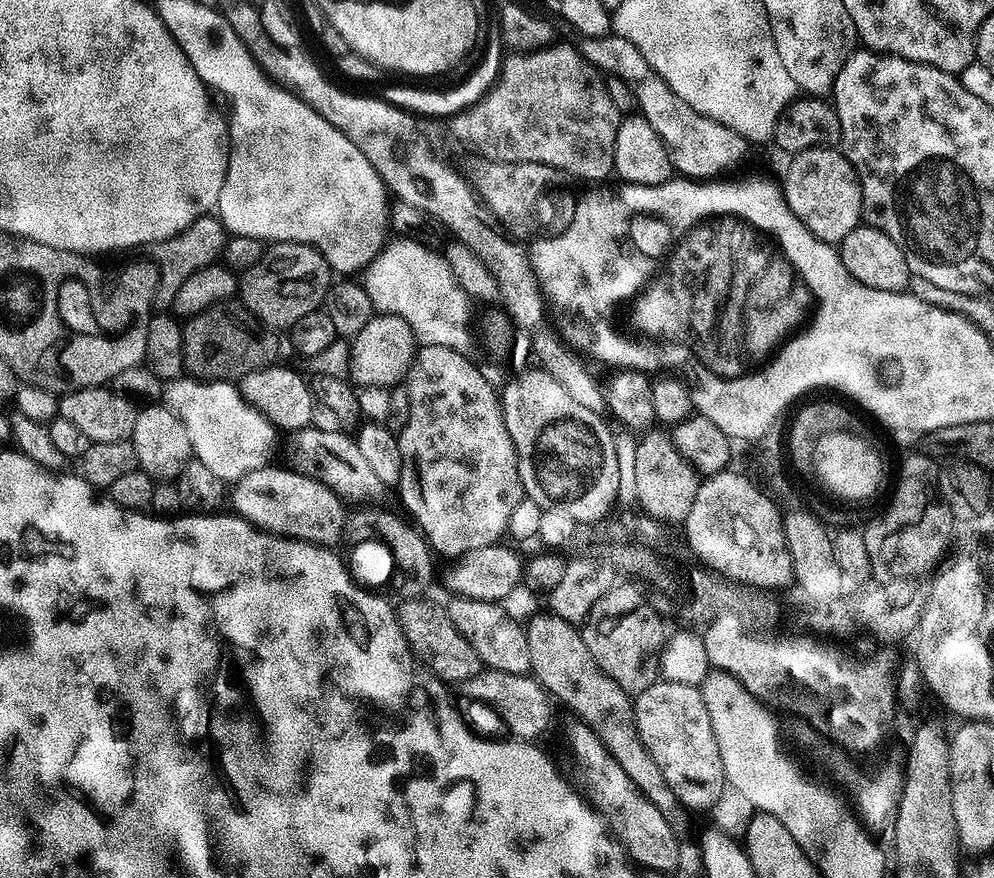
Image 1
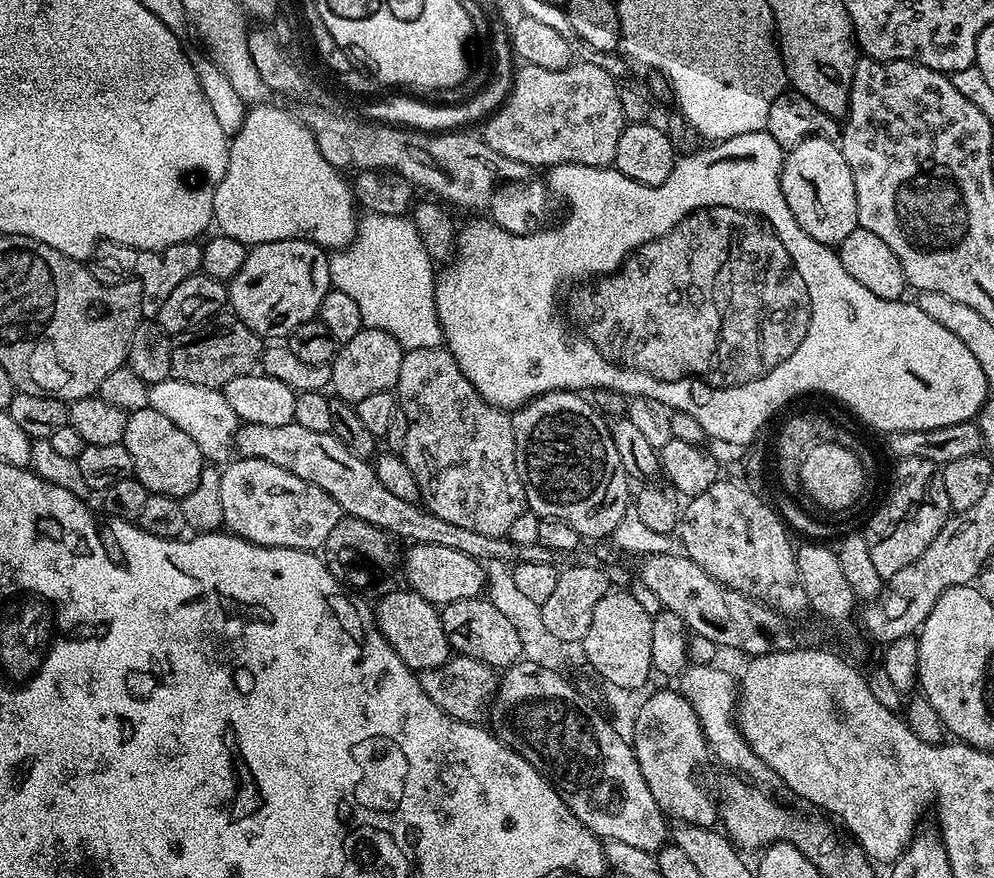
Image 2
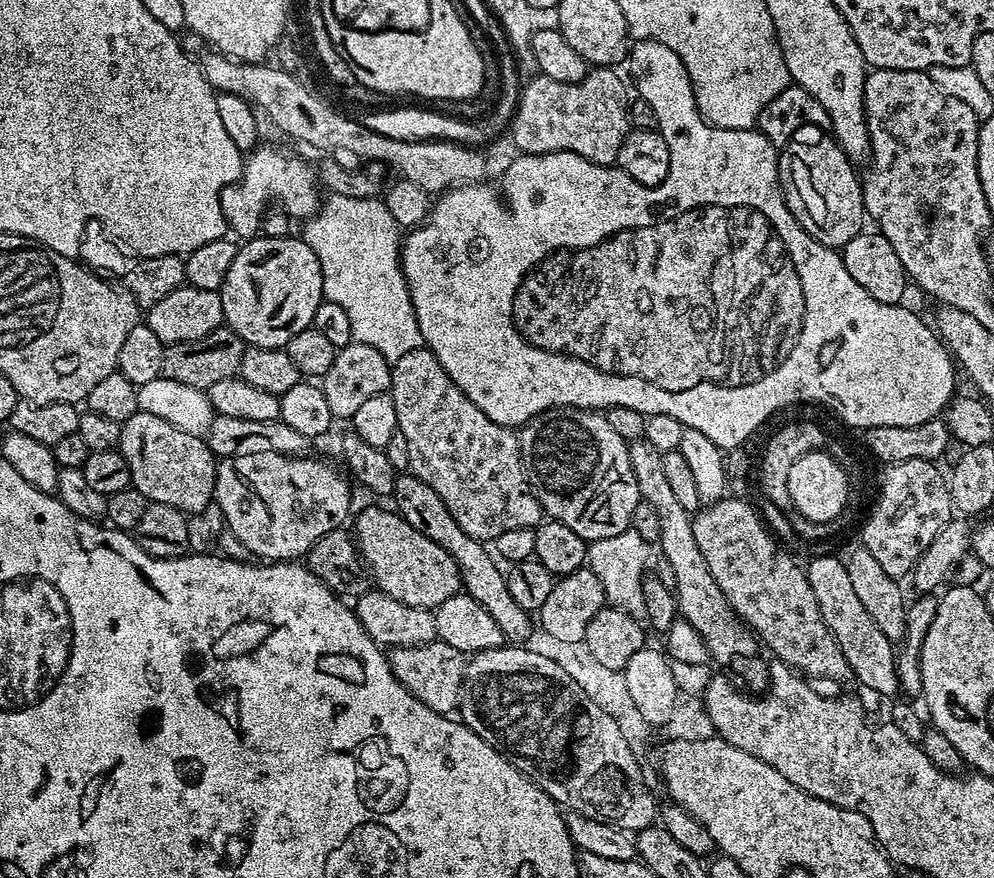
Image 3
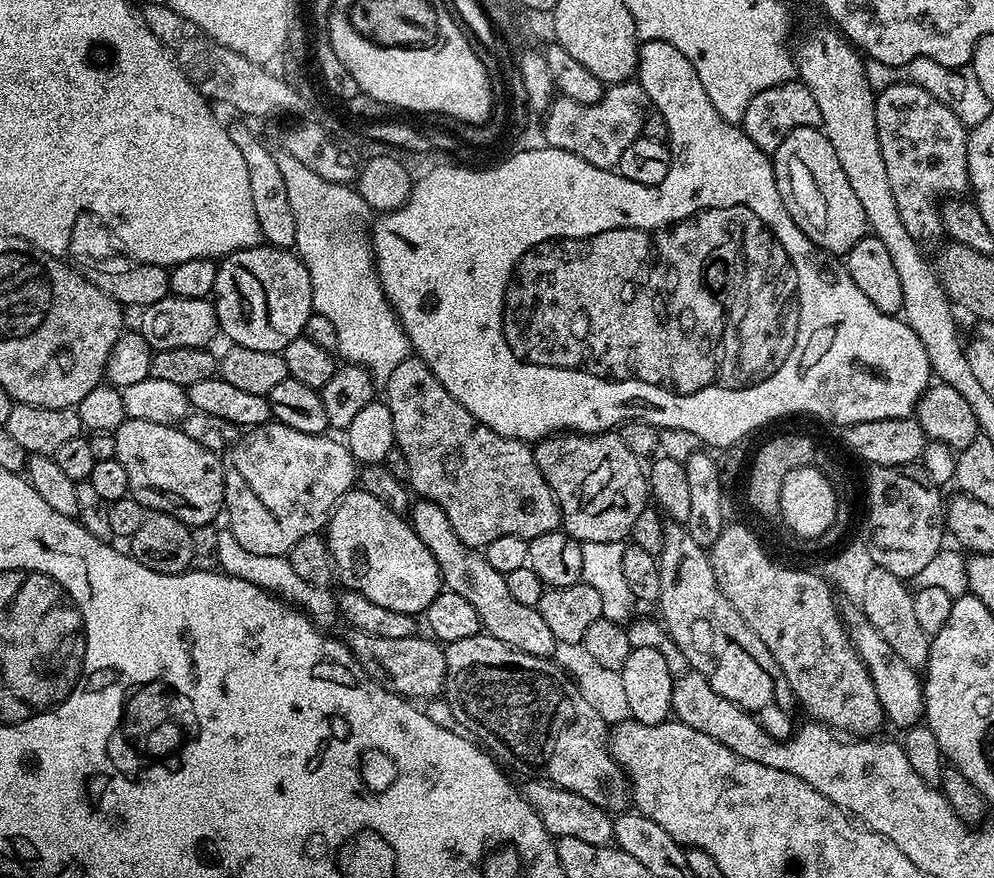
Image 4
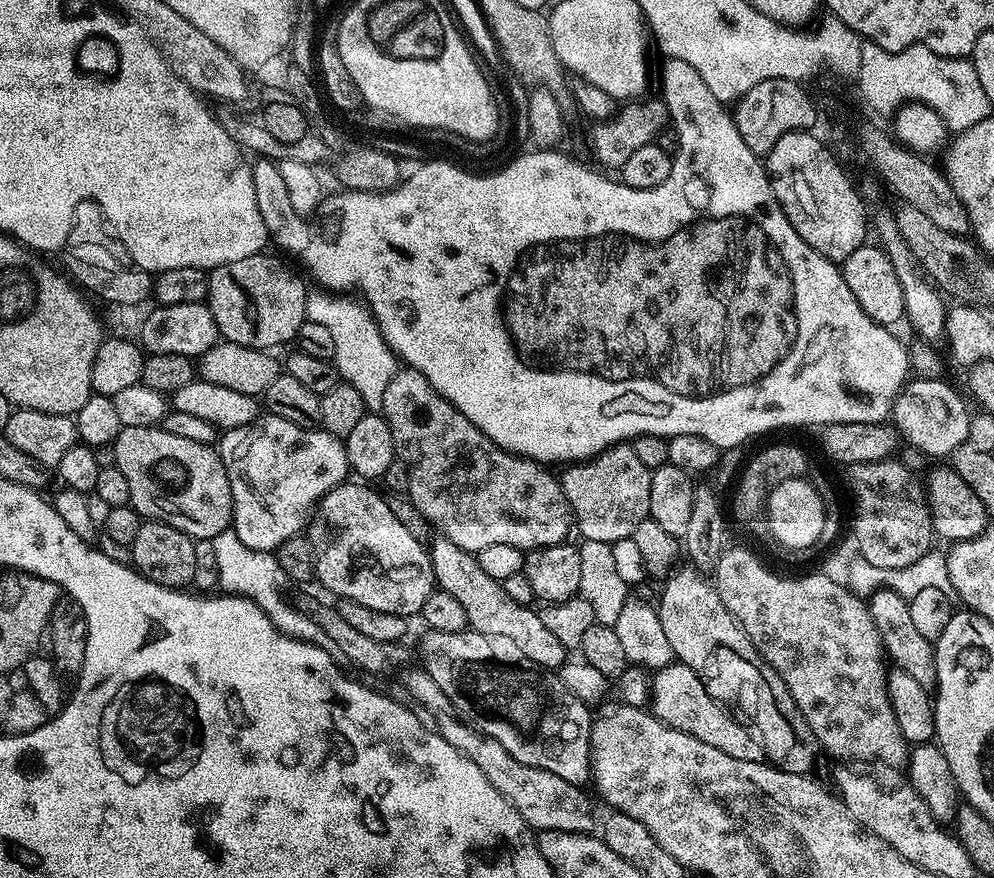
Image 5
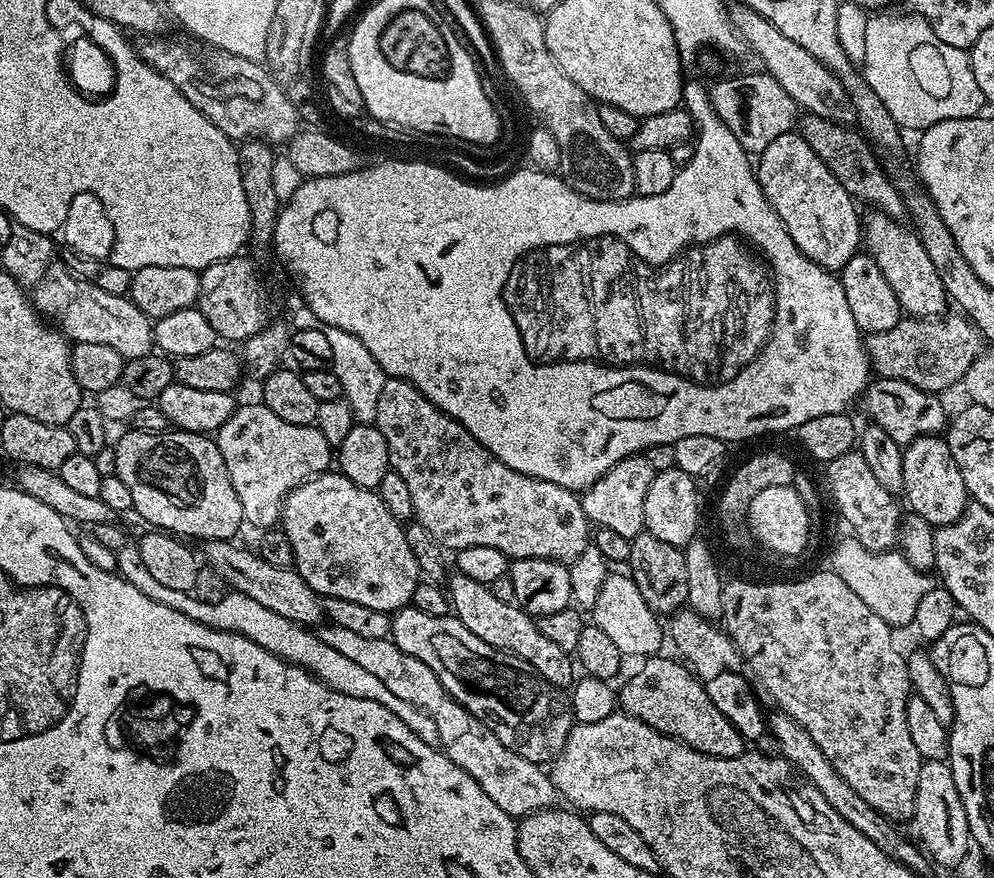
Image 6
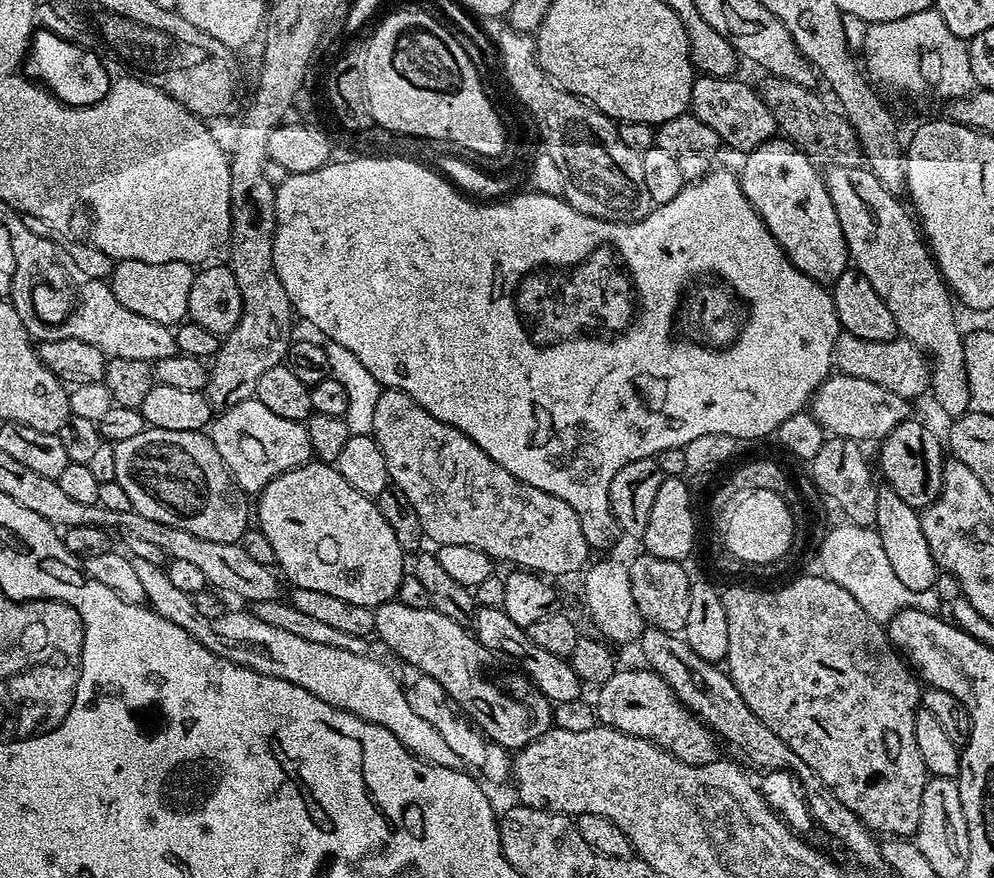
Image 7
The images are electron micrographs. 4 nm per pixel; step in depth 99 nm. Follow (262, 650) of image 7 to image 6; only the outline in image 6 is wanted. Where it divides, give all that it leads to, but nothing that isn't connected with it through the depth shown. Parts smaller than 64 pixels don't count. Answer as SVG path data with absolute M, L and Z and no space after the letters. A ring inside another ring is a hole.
M129 546L116 552L116 569L126 582L130 582L130 586L134 586L134 590L142 590L146 598L162 602L162 606L170 606L170 610L178 610L186 614L186 618L202 626L216 628L219 632L236 632L239 636L250 638L250 642L258 642L262 650L270 650L270 654L274 654L278 659L308 669L336 692L350 694L350 698L366 698L370 702L386 706L386 710L398 714L398 718L402 718L402 722L406 722L406 726L410 726L410 730L414 730L414 734L418 734L422 742L439 745L438 726L434 726L434 718L430 718L421 708L410 706L410 702L402 702L402 698L390 694L390 690L386 690L386 686L382 686L382 682L378 682L374 674L362 670L362 666L350 662L350 658L342 658L338 650L326 646L326 642L322 642L322 638L318 638L315 631L309 627L298 622L290 622L290 618L282 618L282 614L274 614L274 610L266 610L266 606L261 606L259 602L254 602L254 598L248 598L241 592L229 591L220 602L207 605L206 602L196 600L192 592L170 590L169 587L162 586L150 571L146 570L136 546Z

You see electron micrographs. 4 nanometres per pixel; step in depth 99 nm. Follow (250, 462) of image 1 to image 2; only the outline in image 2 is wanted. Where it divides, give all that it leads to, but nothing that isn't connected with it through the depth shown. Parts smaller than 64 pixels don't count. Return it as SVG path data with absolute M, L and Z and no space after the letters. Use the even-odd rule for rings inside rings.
M169 378L149 387L148 407L170 418L170 422L174 422L178 430L190 434L190 438L194 438L194 443L198 445L198 450L202 450L205 461L220 462L216 460L229 459L228 451L233 451L238 421L221 389L194 386L194 382Z

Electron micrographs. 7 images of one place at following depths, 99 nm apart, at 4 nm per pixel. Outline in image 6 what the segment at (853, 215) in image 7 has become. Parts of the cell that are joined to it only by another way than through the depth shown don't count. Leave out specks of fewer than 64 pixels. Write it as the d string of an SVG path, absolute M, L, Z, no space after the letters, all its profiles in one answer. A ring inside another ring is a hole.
M873 211L872 217L862 224L862 244L867 255L874 258L878 270L882 270L886 282L890 282L890 290L894 290L894 298L898 298L901 313L912 318L939 318L945 315L950 301L944 292L942 278L938 278L938 270L930 263L926 255L926 246L916 237L915 231L908 232L899 220L883 216L881 212Z

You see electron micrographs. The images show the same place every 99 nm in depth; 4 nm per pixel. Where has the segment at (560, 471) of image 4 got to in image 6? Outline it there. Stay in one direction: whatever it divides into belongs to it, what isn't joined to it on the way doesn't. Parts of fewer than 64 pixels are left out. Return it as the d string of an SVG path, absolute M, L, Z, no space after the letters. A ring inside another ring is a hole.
M642 454L627 456L625 460L618 462L610 470L606 470L606 474L602 474L602 478L598 478L598 482L594 482L590 487L584 489L580 496L580 504L584 508L589 525L614 530L614 534L622 534L629 538L643 532L642 510L653 475L650 462L646 462L646 458Z

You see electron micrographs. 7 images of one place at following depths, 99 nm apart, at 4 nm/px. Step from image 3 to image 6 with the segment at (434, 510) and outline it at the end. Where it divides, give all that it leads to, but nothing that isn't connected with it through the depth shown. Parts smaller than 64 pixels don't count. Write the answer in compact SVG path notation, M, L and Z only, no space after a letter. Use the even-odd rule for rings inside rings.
M456 572L449 575L446 580L446 591L450 601L451 611L456 619L470 630L470 634L482 638L495 648L501 648L503 652L517 656L518 659L526 661L546 682L555 687L568 690L573 687L578 676L578 668L574 663L573 653L561 650L542 630L538 630L536 620L527 616L519 604L502 602L492 593L489 585L482 582L474 582L474 578L466 578L466 574Z

